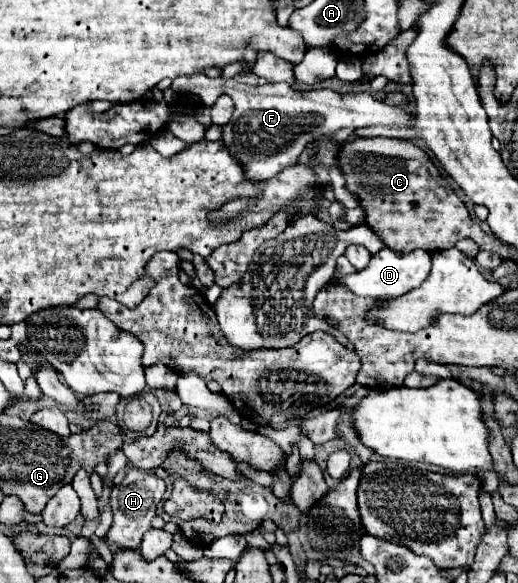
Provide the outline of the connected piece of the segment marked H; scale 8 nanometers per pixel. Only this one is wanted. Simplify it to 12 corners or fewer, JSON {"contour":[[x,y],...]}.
{"contour":[[129,470],[111,490],[107,544],[137,550],[151,528],[165,482]]}

